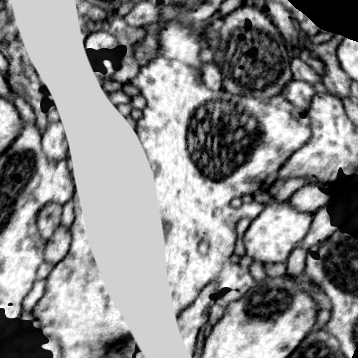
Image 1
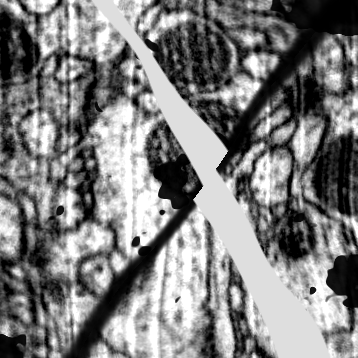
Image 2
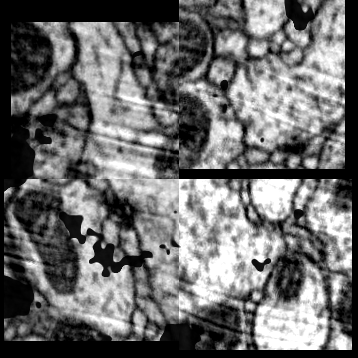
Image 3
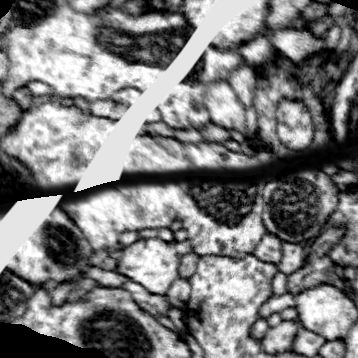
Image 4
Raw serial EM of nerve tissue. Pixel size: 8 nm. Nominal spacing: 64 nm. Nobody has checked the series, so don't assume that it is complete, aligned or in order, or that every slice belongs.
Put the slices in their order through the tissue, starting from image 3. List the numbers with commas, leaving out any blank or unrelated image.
3, 4, 1, 2

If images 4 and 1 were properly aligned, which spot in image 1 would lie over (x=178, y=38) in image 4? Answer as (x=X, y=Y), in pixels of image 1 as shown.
(x=12, y=159)

